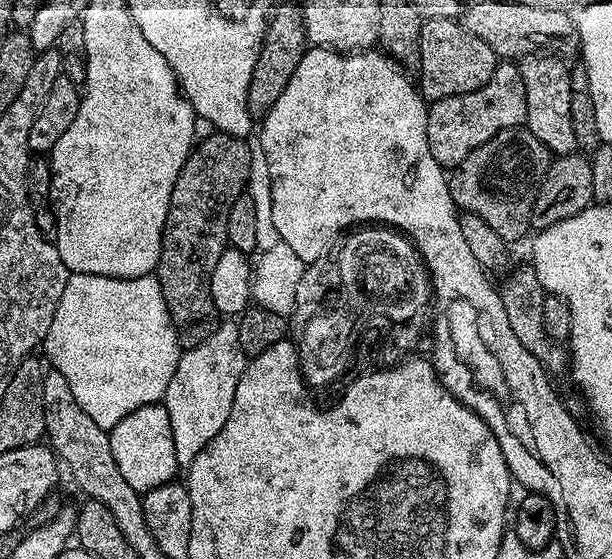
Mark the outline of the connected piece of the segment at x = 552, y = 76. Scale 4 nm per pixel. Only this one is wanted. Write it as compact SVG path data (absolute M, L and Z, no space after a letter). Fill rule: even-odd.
M534 54L520 61L523 90L527 94L527 114L524 127L528 128L554 157L567 156L578 151L571 126L571 100L573 94L570 80L571 68L564 59L553 54Z

